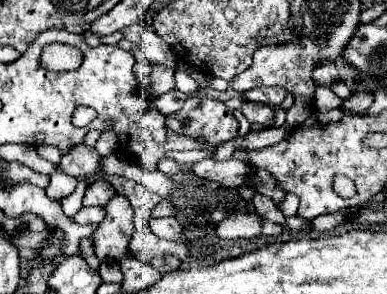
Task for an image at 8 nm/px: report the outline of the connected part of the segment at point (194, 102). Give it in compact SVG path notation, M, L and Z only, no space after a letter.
M191 94L177 114L167 116L165 124L177 134L203 140L209 146L233 140L239 130L237 118L223 102L203 98L201 94Z

